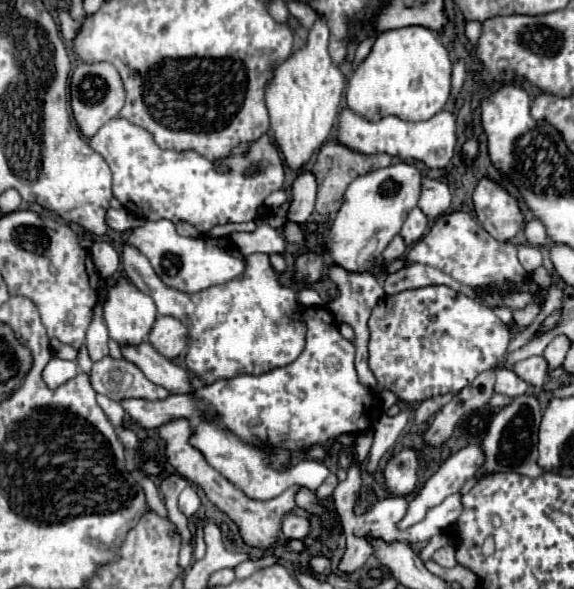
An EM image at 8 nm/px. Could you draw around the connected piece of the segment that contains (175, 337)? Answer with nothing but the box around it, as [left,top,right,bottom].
[149,316,189,358]

